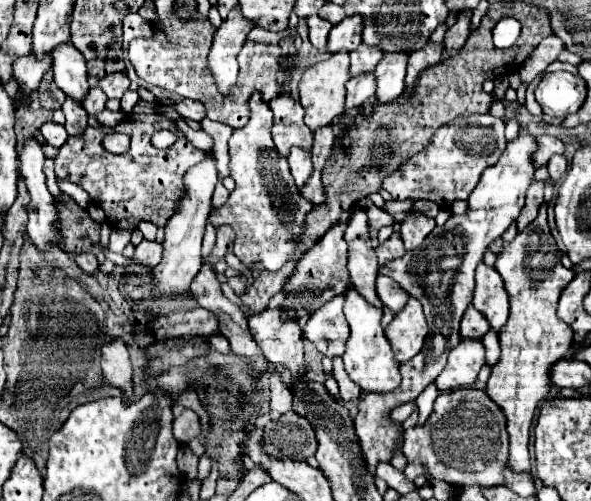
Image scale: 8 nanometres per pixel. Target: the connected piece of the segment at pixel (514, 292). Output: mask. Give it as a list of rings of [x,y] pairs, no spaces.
[[[531,223],[527,229],[535,233],[519,233],[515,241],[505,245],[501,255],[496,257],[495,269],[503,277],[511,311],[507,325],[497,333],[501,357],[491,369],[485,389],[485,393],[505,413],[509,429],[509,469],[517,473],[531,471],[527,451],[529,429],[539,401],[543,401],[553,387],[551,367],[557,361],[563,361],[567,355],[569,359],[573,357],[573,331],[557,317],[557,301],[565,285],[575,277],[575,271],[563,267],[561,251],[549,233],[549,225],[545,225],[545,229],[533,229]]]

